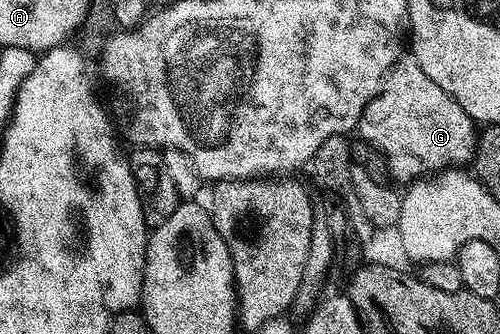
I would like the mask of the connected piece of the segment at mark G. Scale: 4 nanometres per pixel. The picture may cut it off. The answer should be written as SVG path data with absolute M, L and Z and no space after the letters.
M402 55L394 65L389 68L389 72L385 74L384 81L381 82L381 90L371 98L367 103L367 107L363 111L363 115L359 119L356 132L359 134L360 140L371 143L376 149L385 156L389 164L389 176L394 182L405 181L412 182L414 179L422 176L421 169L433 169L429 171L440 171L450 167L461 167L466 163L472 162L473 155L477 151L477 139L479 136L478 126L469 118L467 111L463 111L459 107L459 103L455 103L451 95L447 95L447 91L443 91L443 87L439 87L439 83L434 83L432 79L427 79L427 75L423 72L423 67L419 67L419 63L411 55Z

